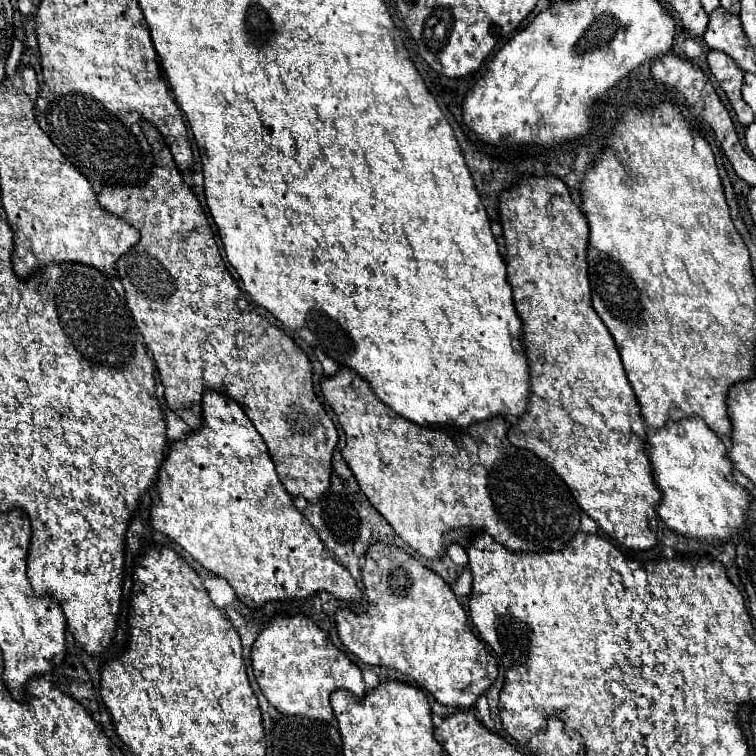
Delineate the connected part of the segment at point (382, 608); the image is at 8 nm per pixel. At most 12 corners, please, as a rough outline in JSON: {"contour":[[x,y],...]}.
{"contour":[[367,548],[341,642],[465,710],[497,662],[449,584]]}

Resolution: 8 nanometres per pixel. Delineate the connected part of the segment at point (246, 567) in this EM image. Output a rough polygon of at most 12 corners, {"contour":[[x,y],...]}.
{"contour":[[205,390],[171,442],[153,529],[249,608],[349,570],[243,408]]}

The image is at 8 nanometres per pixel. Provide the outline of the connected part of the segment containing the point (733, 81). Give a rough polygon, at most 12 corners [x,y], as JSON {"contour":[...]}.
{"contour":[[709,50],[707,62],[725,90],[739,122],[749,126],[753,110],[741,98],[745,72],[731,56]]}

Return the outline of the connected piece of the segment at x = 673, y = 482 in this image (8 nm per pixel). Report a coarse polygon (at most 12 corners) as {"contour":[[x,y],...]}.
{"contour":[[701,418],[645,436],[671,530],[713,544],[743,528],[749,492]]}

